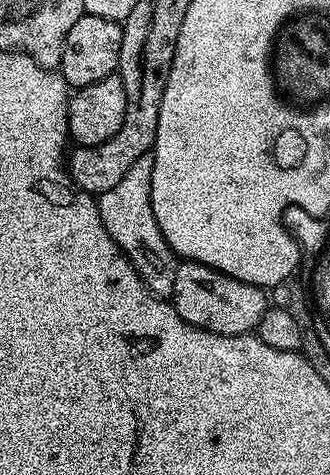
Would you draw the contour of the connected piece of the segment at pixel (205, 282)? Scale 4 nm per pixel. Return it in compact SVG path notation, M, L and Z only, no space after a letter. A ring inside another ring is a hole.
M181 260L176 267L170 304L187 325L227 337L242 337L259 330L262 315L270 307L270 297L261 286L242 283L197 261Z

